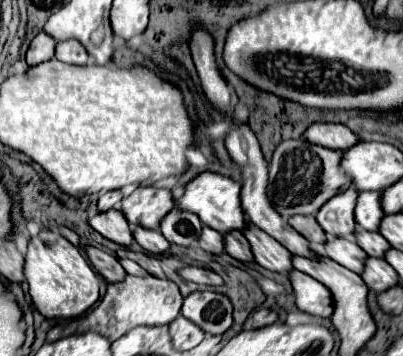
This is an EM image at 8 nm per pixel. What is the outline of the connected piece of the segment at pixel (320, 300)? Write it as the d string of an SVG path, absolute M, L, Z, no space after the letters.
M291 270L289 280L295 294L295 306L299 310L321 318L331 316L331 296L321 282L299 270Z

